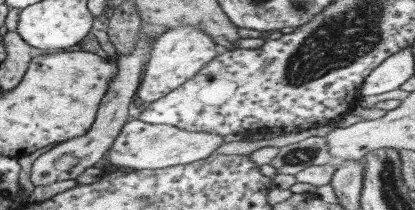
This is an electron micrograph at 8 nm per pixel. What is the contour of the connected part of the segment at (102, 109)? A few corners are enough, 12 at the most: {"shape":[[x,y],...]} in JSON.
{"shape":[[141,21],[137,42],[116,54],[91,129],[33,160],[33,187],[75,179],[105,158],[125,123],[155,37]]}

